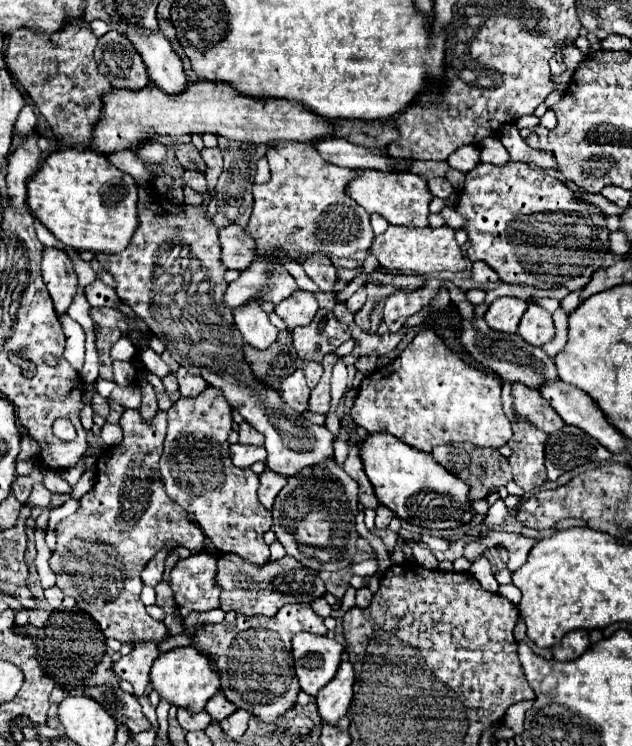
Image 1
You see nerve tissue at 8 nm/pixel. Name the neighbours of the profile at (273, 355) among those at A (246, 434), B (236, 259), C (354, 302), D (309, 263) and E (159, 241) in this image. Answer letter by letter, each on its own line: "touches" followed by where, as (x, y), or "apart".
A: apart
B: apart
C: apart
D: apart
E: touches (255, 374)

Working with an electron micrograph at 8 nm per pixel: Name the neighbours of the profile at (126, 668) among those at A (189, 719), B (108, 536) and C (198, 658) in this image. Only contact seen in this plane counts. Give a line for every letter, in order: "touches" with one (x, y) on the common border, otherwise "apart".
A: apart
B: touches (146, 641)
C: touches (150, 668)

